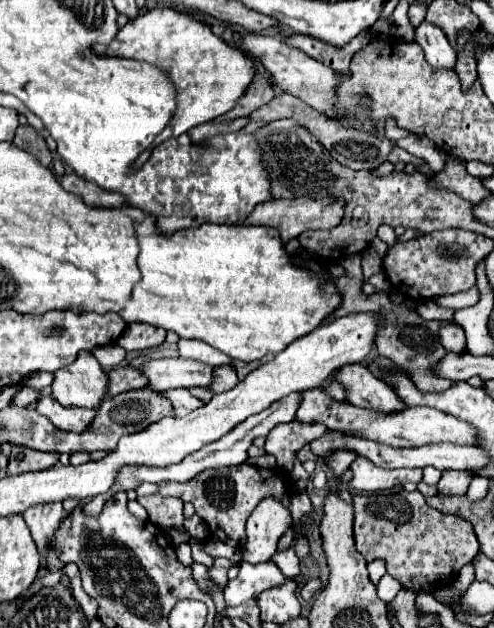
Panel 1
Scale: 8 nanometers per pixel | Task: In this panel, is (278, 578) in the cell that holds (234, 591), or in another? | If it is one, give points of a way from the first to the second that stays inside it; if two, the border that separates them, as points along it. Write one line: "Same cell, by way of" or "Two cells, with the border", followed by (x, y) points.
Same cell, by way of (235, 592), (249, 581)

